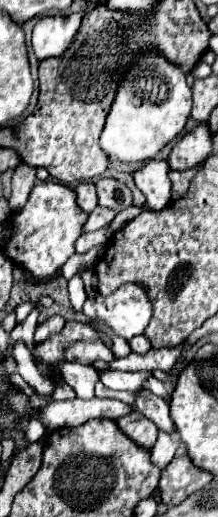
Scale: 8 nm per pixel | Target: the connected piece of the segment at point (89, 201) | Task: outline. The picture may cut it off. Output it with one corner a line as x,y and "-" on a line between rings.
91,180
79,182
79,186
75,188
77,192
77,206
85,212
91,212
97,206
97,194
95,194
95,186

